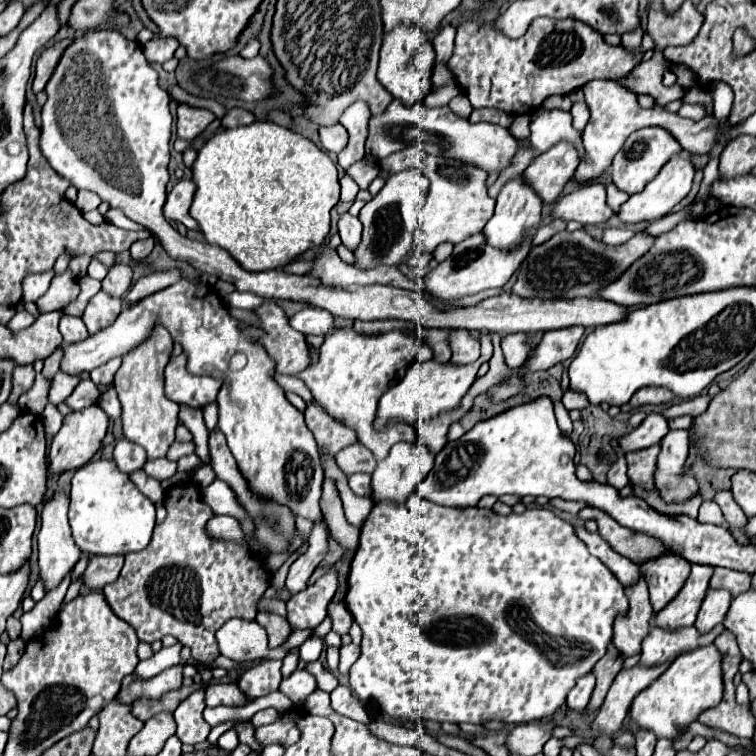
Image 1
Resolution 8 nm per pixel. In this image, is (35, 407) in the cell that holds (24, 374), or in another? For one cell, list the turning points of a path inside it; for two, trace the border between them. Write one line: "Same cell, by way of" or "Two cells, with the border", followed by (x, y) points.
Two cells, with the border (17, 404), (18, 398), (23, 393), (25, 393), (25, 391), (29, 389), (31, 385), (33, 385), (33, 381), (35, 380), (36, 374)

